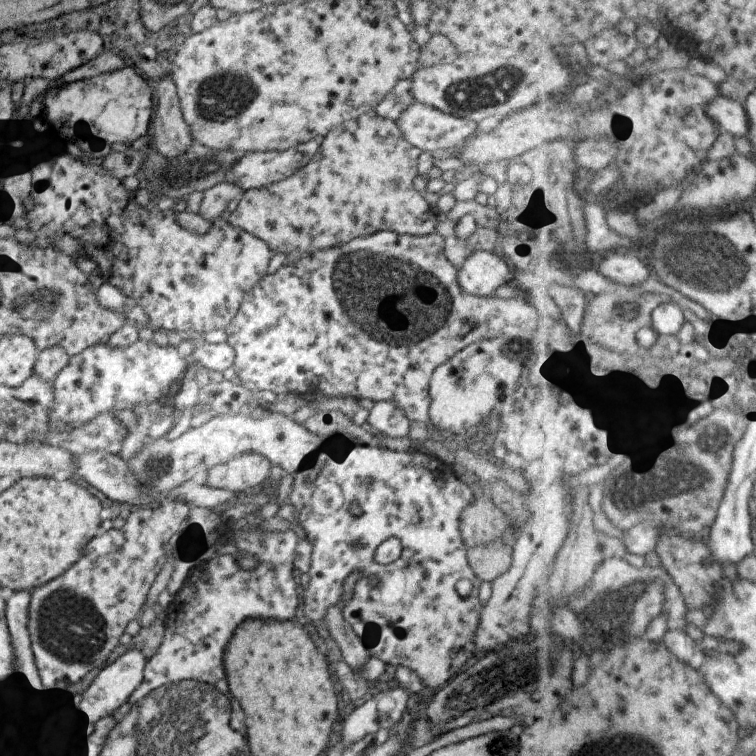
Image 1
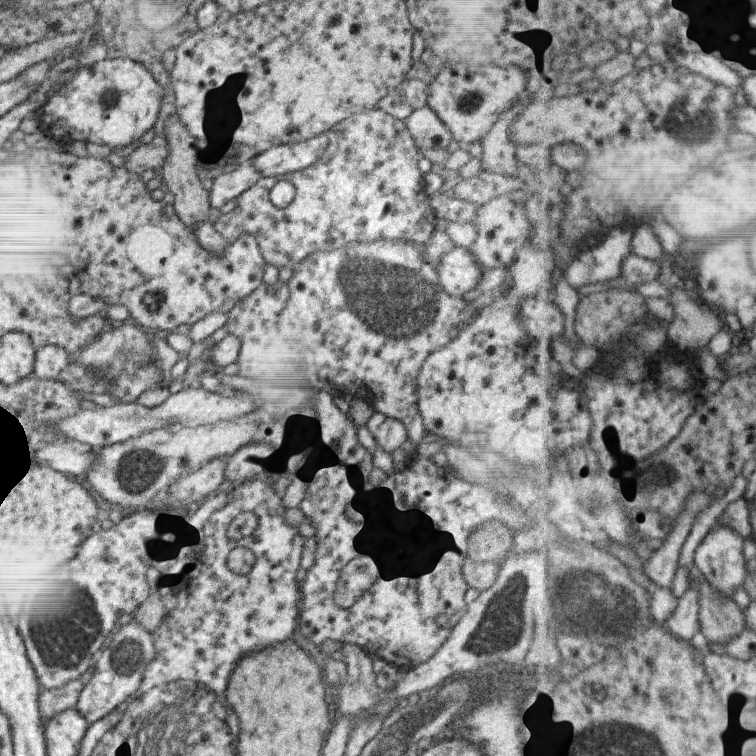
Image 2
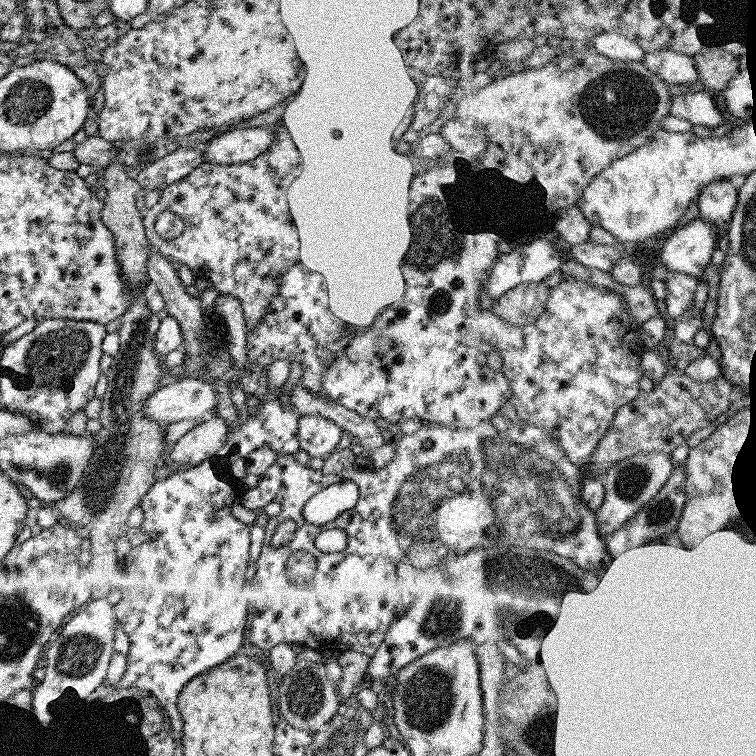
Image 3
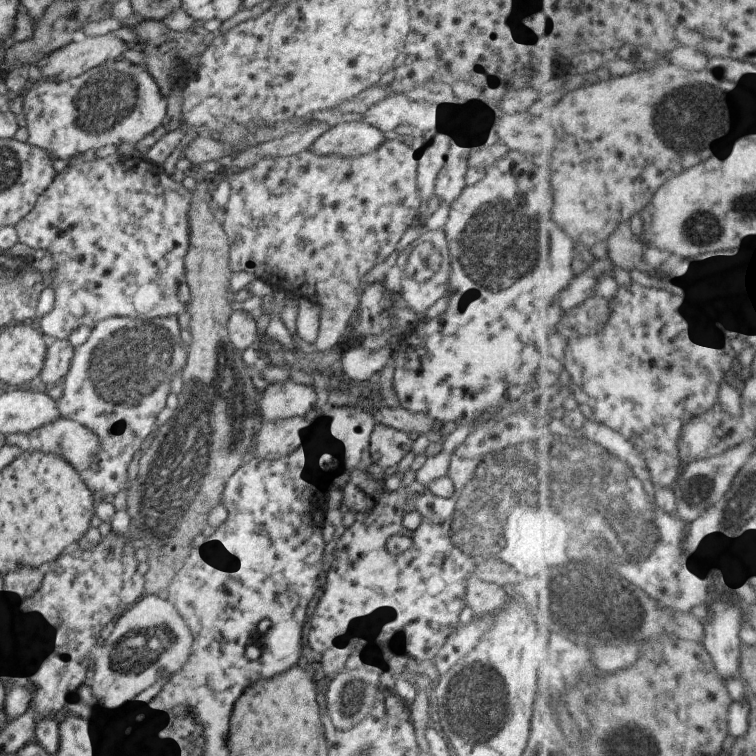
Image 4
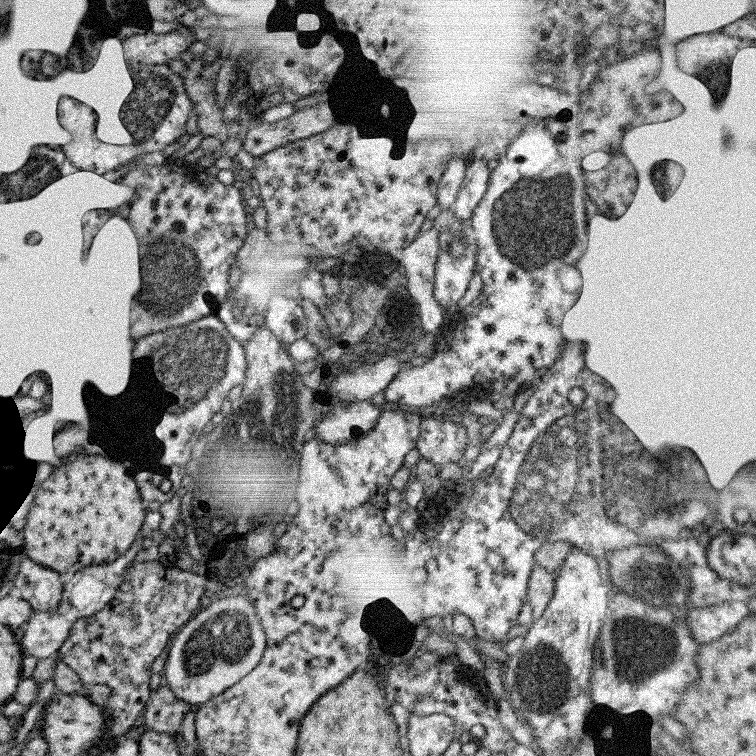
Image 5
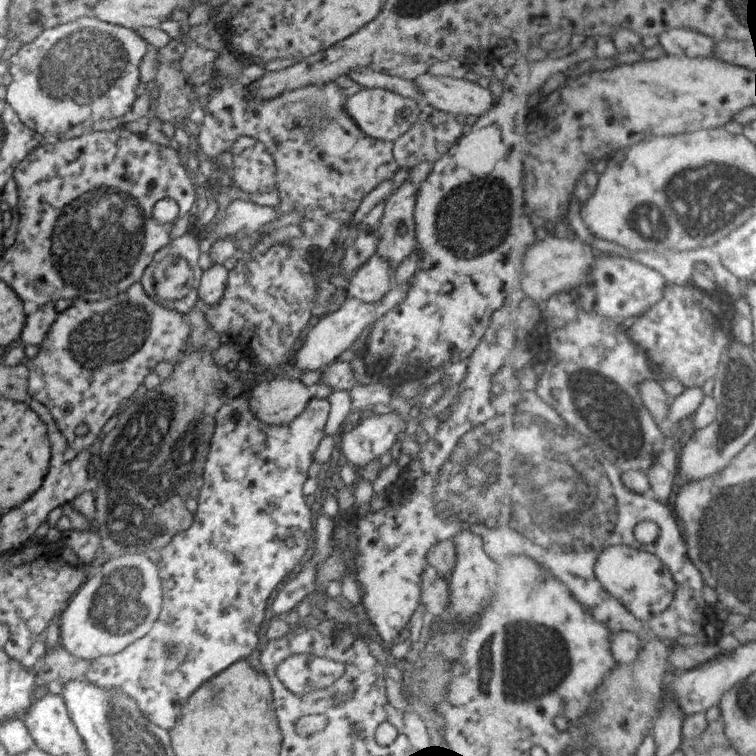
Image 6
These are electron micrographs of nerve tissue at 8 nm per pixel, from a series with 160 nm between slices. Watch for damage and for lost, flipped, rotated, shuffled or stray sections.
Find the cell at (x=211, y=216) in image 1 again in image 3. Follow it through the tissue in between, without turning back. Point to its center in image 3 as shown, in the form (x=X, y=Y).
(x=154, y=178)

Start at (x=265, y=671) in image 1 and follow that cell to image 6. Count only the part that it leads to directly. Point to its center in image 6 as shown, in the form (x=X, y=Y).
(x=226, y=740)

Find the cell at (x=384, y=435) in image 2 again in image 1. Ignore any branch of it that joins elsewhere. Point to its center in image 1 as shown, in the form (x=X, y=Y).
(x=387, y=419)

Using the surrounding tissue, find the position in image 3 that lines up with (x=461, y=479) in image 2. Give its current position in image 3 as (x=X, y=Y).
(x=394, y=472)

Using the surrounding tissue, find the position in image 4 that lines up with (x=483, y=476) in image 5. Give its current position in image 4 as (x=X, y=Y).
(x=430, y=492)

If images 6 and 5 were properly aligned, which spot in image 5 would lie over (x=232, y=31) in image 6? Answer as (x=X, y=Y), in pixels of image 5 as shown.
(x=277, y=57)

